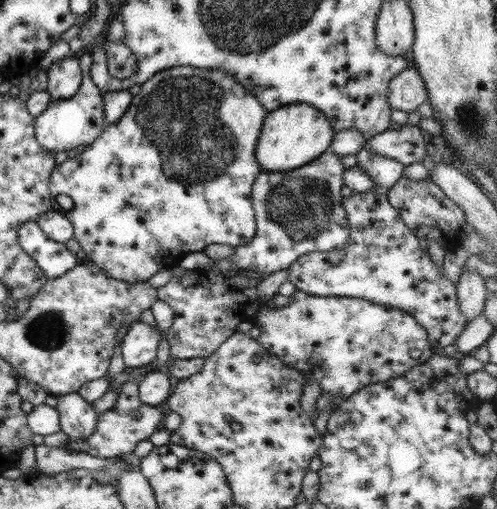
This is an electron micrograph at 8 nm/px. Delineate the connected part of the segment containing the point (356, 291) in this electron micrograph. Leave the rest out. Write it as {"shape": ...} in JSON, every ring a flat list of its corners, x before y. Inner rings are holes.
{"shape":[[377,188,366,192,352,193,344,197,341,202,349,226,349,235,345,247,338,252,315,252,299,256,286,268,289,270,287,281,297,290,311,296,346,296,346,298,360,298,380,306,392,306,412,316,414,320,427,332,429,344,435,351,453,344,459,332,466,326,467,321,458,311,455,286,440,276,437,268,426,252,420,250,418,239,403,223,399,214,388,204,385,191]]}

